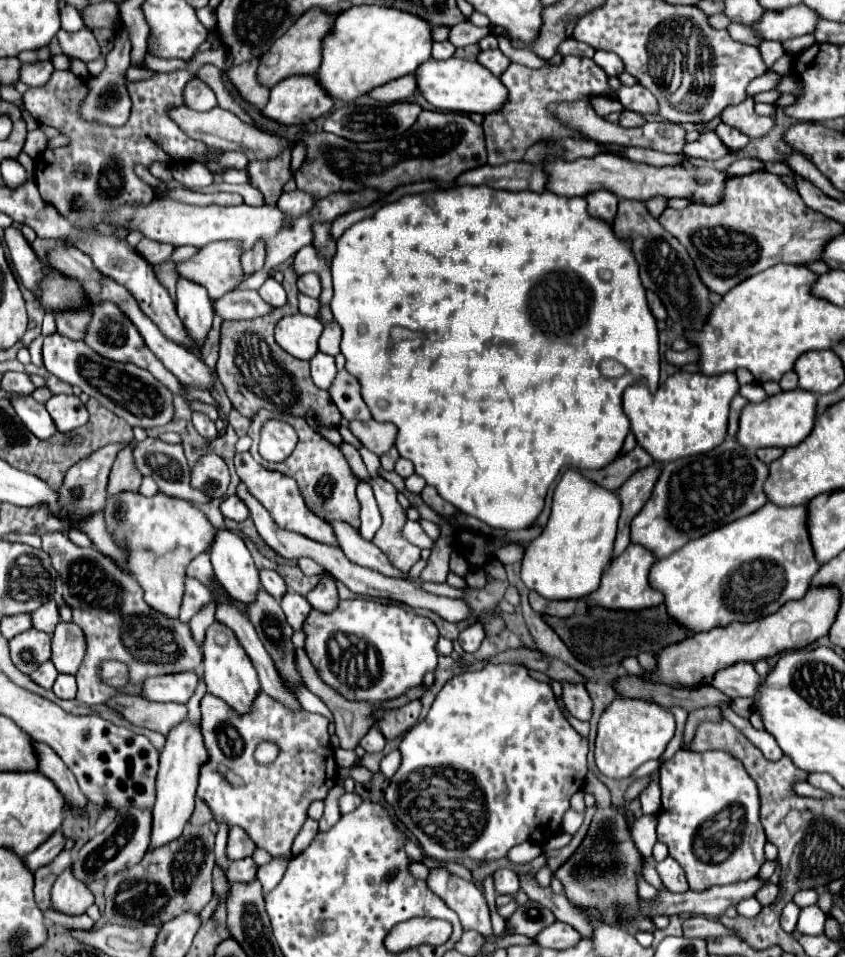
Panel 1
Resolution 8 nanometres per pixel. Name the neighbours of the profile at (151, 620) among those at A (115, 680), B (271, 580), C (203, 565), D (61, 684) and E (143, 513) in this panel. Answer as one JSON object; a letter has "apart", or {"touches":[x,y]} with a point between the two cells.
{"A":{"touches":[107,682]},"B":"apart","C":"apart","D":{"touches":[76,686]},"E":{"touches":[146,601]}}

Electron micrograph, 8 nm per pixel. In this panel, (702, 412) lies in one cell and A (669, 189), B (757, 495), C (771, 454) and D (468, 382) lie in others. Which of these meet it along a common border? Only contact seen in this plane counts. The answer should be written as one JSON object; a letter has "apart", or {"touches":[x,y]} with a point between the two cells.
{"A":"apart","B":{"touches":[695,454]},"C":"apart","D":{"touches":[622,397]}}

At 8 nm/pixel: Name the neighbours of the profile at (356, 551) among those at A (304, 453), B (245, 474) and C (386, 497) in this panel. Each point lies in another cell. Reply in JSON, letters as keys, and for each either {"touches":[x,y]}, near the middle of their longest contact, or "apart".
{"A":{"touches":[346,522]},"B":{"touches":[335,533]},"C":{"touches":[388,558]}}

